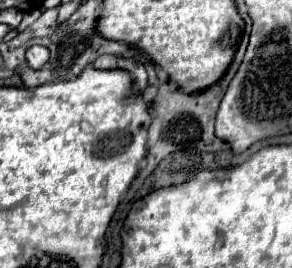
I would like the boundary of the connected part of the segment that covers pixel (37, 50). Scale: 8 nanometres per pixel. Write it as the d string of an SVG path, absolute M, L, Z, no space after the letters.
M33 44L33 46L27 48L25 58L27 58L29 68L43 68L45 62L49 60L49 50L45 46L41 46L41 44Z

